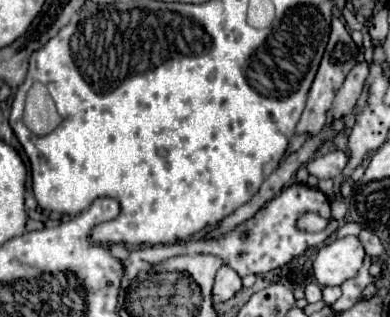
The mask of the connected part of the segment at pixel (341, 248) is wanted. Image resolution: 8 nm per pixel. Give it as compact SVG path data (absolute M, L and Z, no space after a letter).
M346 236L318 251L312 271L322 287L334 287L356 277L358 269L362 267L362 259L364 247L360 245L358 237Z

